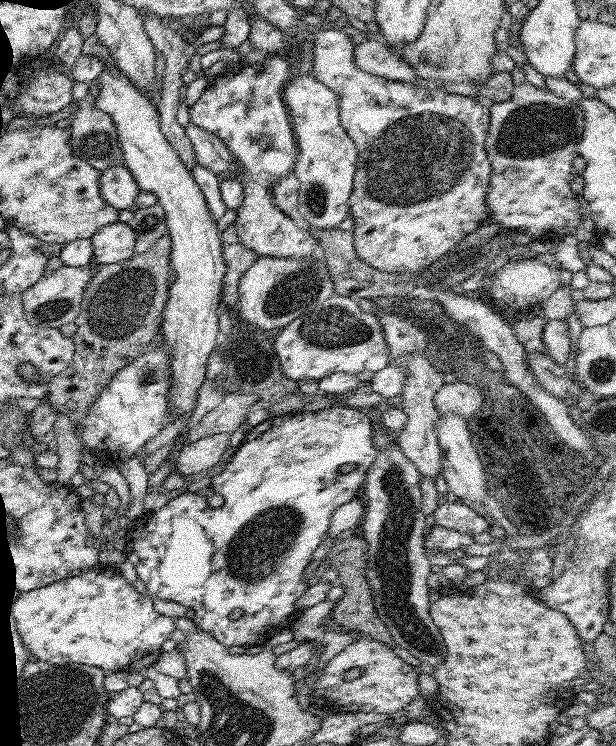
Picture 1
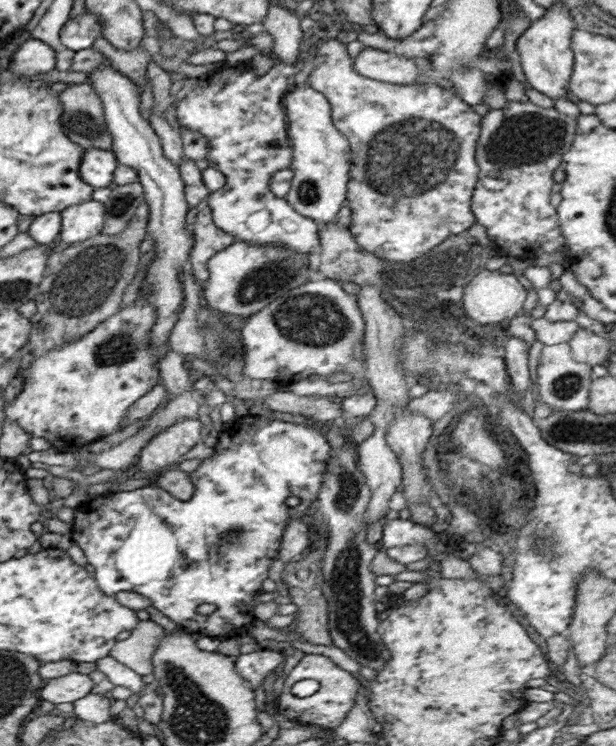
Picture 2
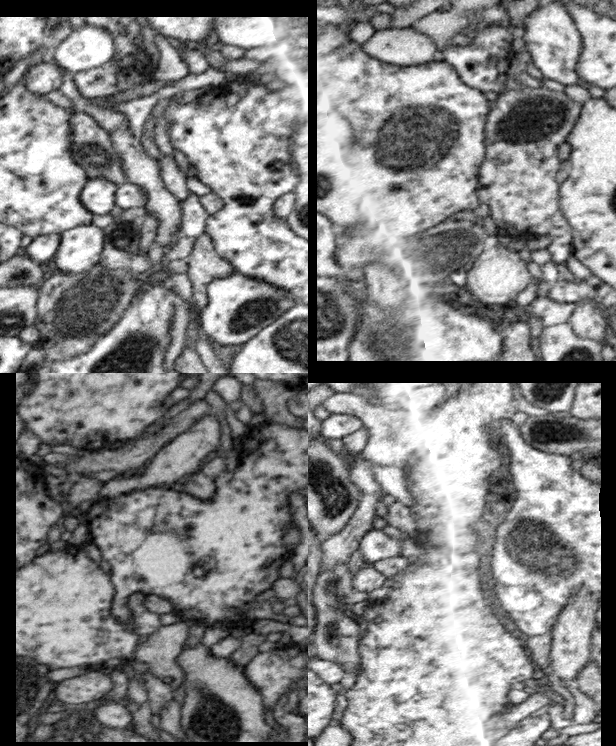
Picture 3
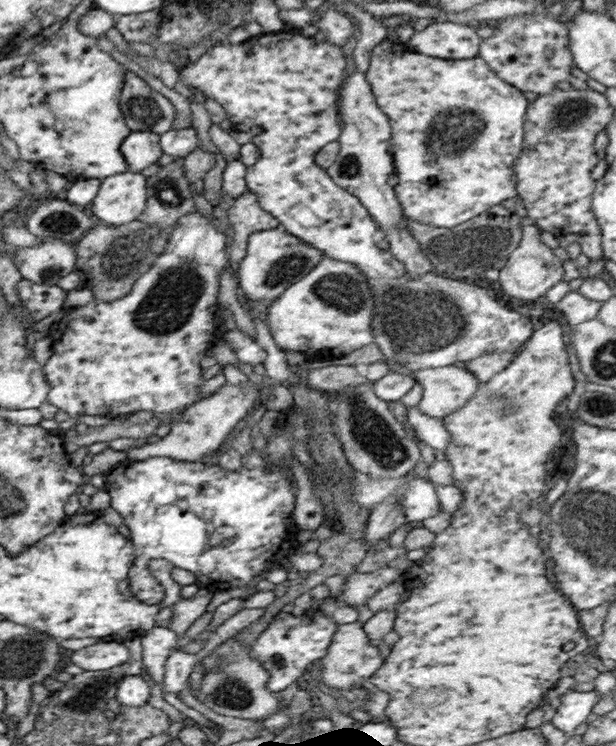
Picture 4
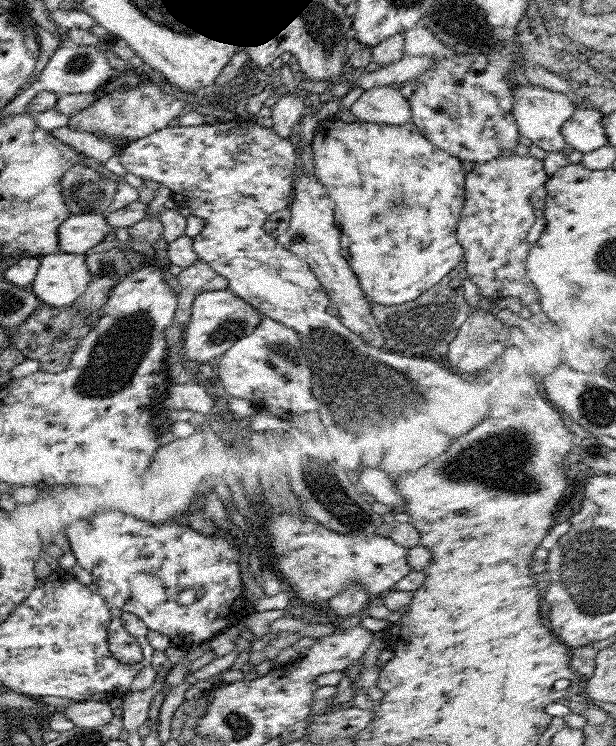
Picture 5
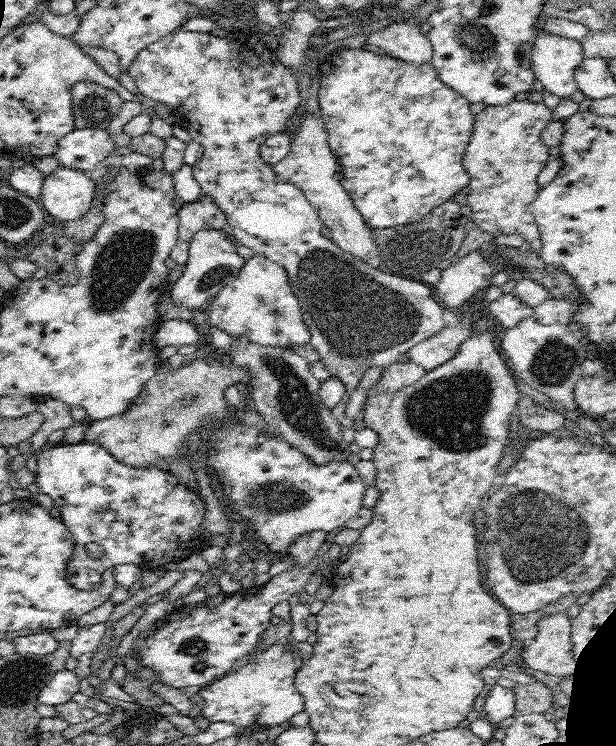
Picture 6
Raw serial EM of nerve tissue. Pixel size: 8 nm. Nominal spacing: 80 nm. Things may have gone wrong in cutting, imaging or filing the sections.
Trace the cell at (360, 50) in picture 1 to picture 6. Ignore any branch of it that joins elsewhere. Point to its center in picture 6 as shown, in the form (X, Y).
(406, 42)

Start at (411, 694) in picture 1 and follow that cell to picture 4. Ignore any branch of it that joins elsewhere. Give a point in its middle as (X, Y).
(351, 660)

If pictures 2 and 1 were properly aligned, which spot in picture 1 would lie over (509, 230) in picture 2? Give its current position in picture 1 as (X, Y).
(531, 215)

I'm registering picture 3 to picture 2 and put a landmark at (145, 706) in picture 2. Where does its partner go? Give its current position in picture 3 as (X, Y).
(163, 708)

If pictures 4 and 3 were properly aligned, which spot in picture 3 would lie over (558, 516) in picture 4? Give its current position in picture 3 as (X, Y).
(502, 541)

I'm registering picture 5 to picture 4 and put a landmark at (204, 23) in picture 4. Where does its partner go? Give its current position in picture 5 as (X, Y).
(149, 109)

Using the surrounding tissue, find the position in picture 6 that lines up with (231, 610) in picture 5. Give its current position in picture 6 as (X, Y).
(201, 543)

